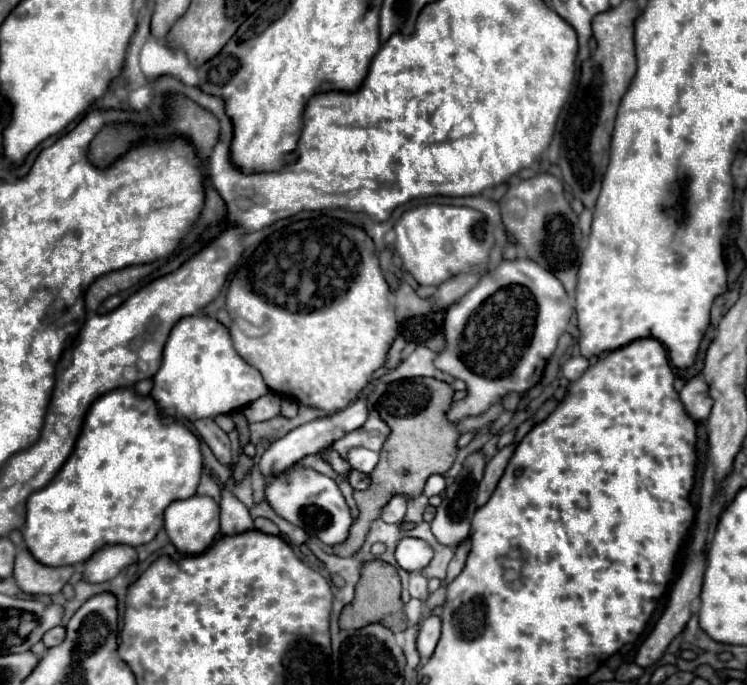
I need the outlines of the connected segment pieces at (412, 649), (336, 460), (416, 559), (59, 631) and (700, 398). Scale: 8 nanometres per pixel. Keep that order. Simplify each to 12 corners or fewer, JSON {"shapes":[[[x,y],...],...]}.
{"shapes":[[[417,629],[405,631],[407,667],[417,667],[419,653],[415,647]],[[327,447],[325,459],[337,473],[349,473],[351,465],[345,463],[331,447]],[[403,537],[395,549],[401,569],[413,573],[429,565],[427,541]],[[65,627],[49,629],[43,635],[45,647],[55,647],[65,637]],[[701,377],[687,381],[679,395],[695,423],[709,417],[713,401]]]}

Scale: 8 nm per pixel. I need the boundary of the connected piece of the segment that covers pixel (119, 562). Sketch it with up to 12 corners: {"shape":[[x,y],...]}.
{"shape":[[109,545],[85,561],[91,583],[113,579],[137,561],[135,547]]}

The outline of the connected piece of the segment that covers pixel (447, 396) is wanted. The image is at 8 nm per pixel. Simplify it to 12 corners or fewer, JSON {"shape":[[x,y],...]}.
{"shape":[[395,381],[375,409],[389,425],[367,501],[347,541],[353,555],[393,493],[421,495],[457,455],[447,421],[453,389]]}

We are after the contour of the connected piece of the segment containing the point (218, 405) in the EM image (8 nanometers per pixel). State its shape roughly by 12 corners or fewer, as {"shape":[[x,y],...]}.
{"shape":[[207,315],[171,329],[151,399],[175,421],[267,391]]}

